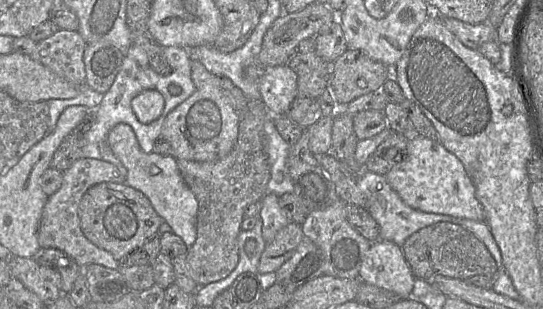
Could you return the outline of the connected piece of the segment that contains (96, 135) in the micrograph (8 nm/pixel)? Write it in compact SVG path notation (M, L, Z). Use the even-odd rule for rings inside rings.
M125 55L113 84L104 94L103 99L97 108L91 111L91 115L88 119L86 128L83 132L81 132L83 136L82 158L94 158L109 162L115 165L120 174L126 178L127 169L114 155L107 141L110 130L119 123L124 123L131 126L141 149L145 153L153 152L154 143L156 139L161 136L162 125L166 117L160 116L158 119L151 123L143 124L137 119L131 107L131 101L137 94L143 90L153 89L155 89L155 85L151 82L143 69L135 60Z

